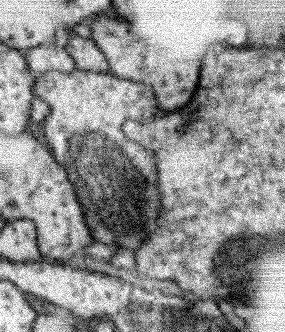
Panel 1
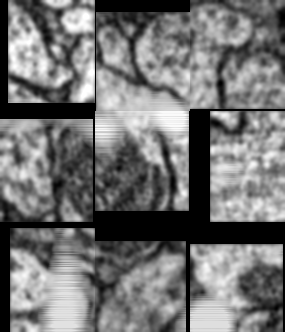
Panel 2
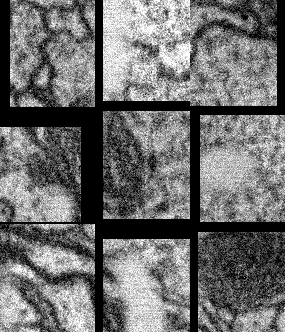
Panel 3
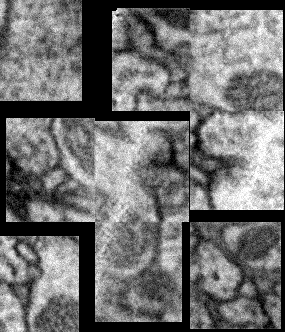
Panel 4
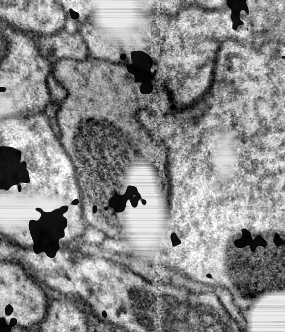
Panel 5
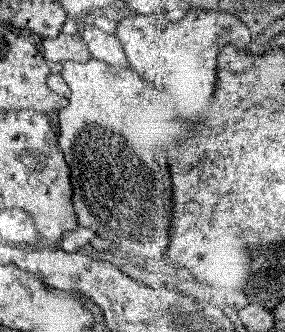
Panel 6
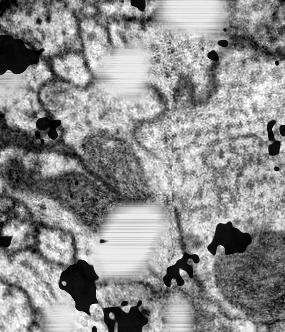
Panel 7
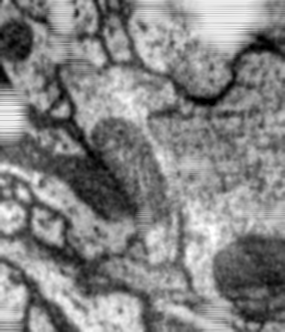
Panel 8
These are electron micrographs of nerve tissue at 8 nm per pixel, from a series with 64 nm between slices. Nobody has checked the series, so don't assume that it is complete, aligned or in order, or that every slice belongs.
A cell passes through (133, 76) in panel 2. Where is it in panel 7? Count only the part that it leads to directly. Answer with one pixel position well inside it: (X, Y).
(97, 51)

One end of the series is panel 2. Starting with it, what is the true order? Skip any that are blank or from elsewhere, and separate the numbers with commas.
2, 4, 6, 5, 1, 3, 8, 7

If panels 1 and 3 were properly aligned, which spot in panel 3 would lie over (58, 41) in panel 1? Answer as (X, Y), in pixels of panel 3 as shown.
(77, 7)

